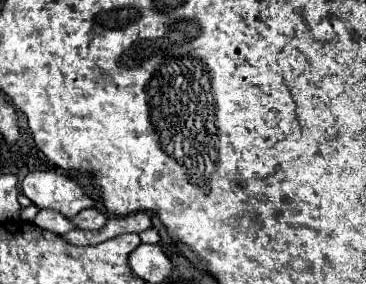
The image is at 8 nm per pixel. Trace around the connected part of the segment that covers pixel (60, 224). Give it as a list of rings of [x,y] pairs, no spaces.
[[[38,208],[38,214],[34,218],[34,224],[40,224],[40,228],[52,230],[56,234],[64,234],[64,232],[70,232],[72,230],[70,218],[68,216],[62,216],[56,210],[50,210],[50,208]]]

